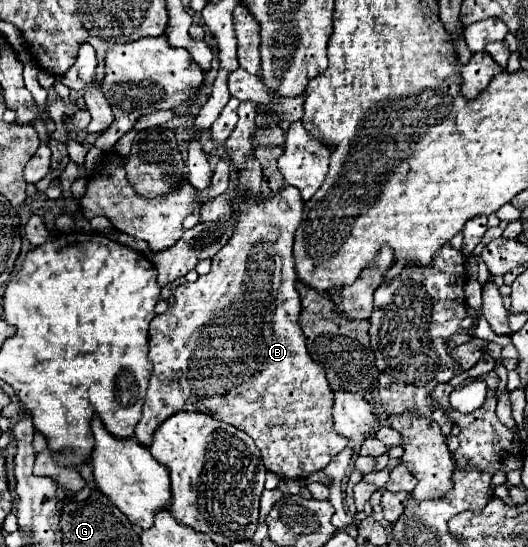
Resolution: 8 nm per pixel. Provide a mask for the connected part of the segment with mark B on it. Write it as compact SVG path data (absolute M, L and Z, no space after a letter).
M285 184L279 196L261 202L235 196L233 208L237 214L235 234L229 244L213 256L209 274L199 276L197 282L177 286L175 306L165 314L155 316L149 326L153 374L135 438L149 448L151 436L163 420L181 410L203 412L247 432L263 452L263 464L269 472L305 480L309 474L323 470L331 458L347 446L347 440L333 430L331 386L325 378L325 370L311 360L299 326L301 300L295 288L297 276L291 250L293 234L303 216L303 200L297 188Z

